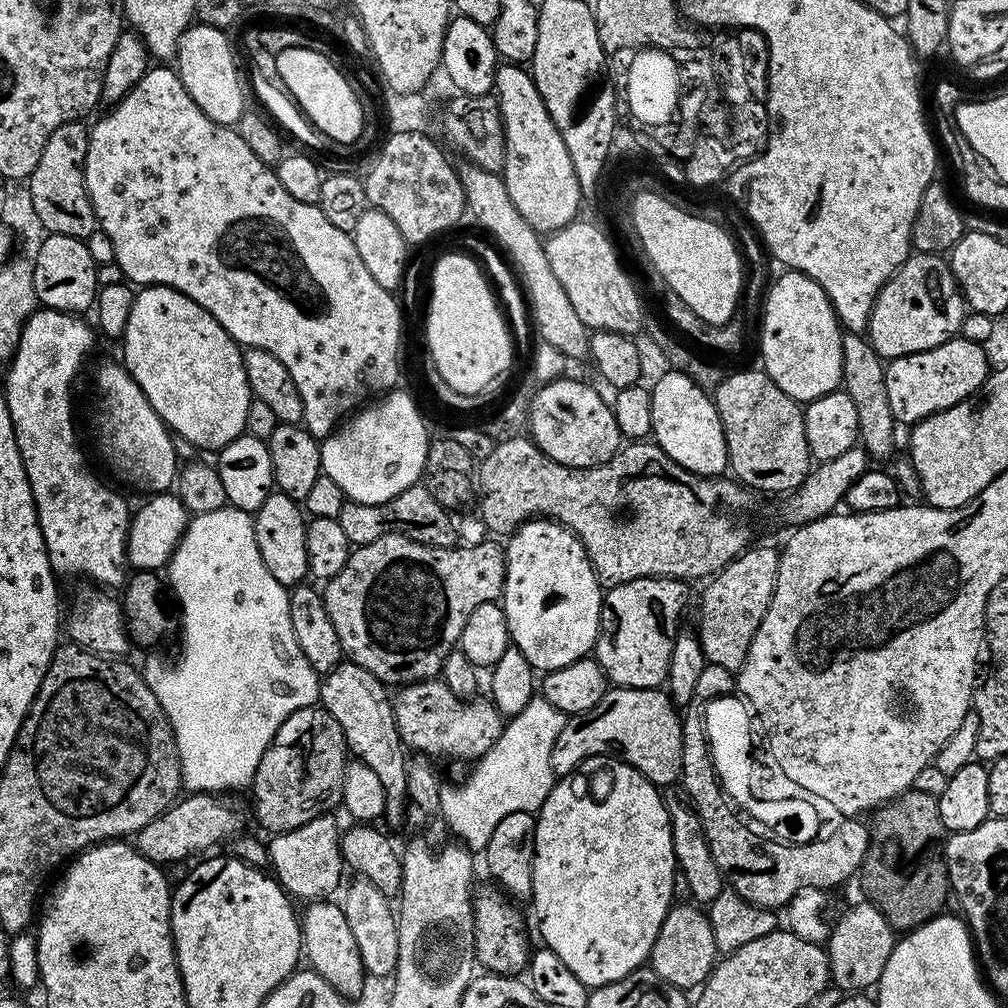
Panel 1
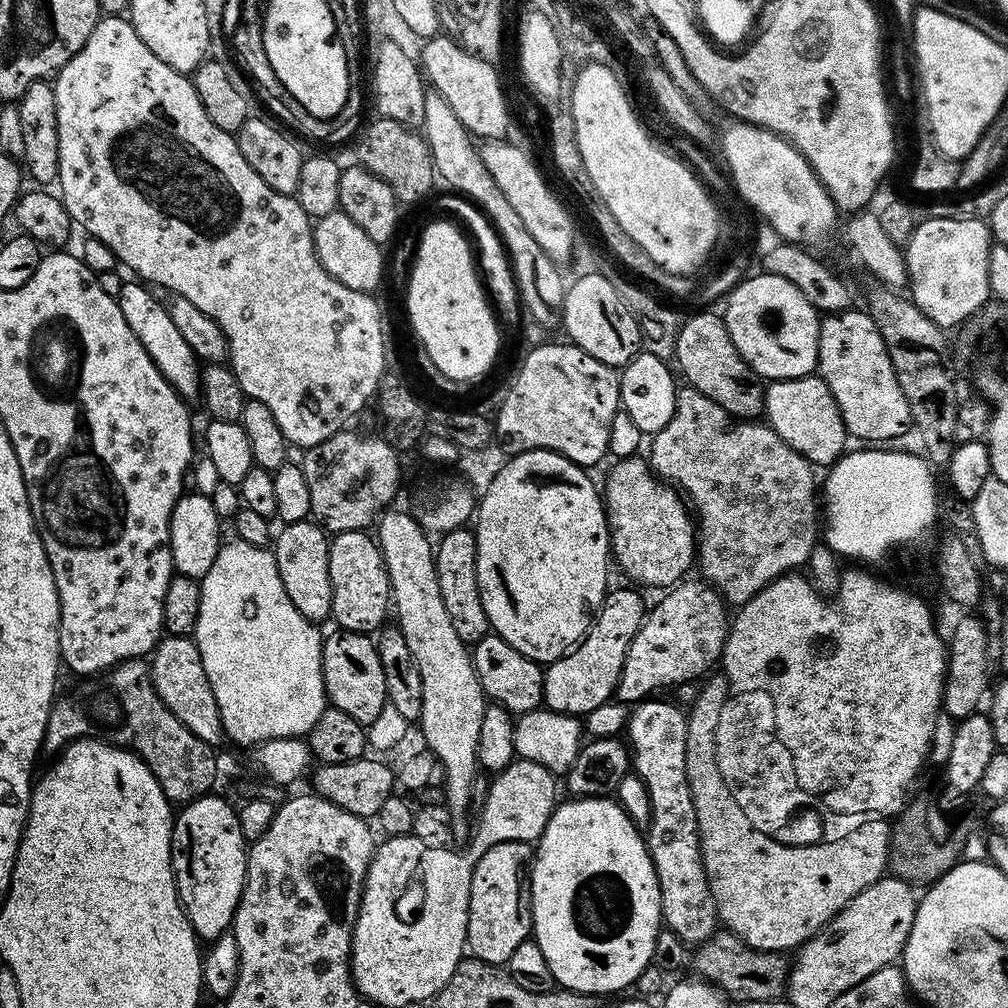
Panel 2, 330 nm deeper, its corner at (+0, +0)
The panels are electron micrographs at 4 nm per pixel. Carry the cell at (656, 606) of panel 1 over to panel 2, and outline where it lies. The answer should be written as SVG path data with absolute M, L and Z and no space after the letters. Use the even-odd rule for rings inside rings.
M613 587L605 595L578 647L575 650L569 650L566 655L560 656L544 668L543 707L548 708L550 711L584 718L588 712L598 706L602 706L603 703L611 701L615 697L616 687L622 674L622 666L626 662L626 650L630 650L630 642L634 638L634 634L638 634L640 624L644 621L646 615L646 603L644 604L643 598L635 592L635 590L637 591L635 587L632 587L633 589L615 588Z

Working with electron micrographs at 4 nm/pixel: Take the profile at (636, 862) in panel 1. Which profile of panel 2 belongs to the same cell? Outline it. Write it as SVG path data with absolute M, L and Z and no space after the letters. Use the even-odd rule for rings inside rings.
M581 796L568 798L557 803L552 817L546 822L534 848L534 859L530 865L532 874L532 930L536 945L546 954L546 962L550 962L550 970L554 974L557 985L561 989L589 994L605 994L604 992L620 992L624 987L635 985L638 974L647 964L652 963L654 954L654 938L660 933L662 917L660 915L660 887L654 870L654 862L648 853L648 845L641 829L626 814L626 810L615 799L608 796Z

